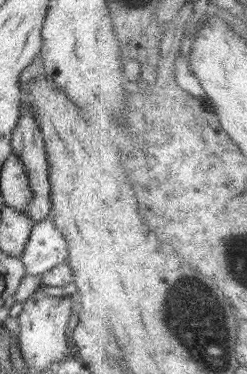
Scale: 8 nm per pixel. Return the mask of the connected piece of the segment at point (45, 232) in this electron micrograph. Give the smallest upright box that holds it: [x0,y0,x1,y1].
[19,217,67,277]

